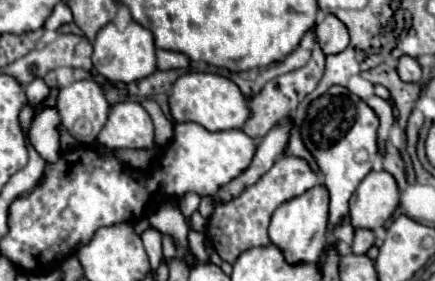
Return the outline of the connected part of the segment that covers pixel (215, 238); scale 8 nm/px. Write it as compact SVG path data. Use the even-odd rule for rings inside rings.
M282 156L256 184L248 186L248 190L244 190L238 198L216 206L214 214L208 220L206 238L210 240L210 244L218 252L218 256L224 262L232 264L242 252L256 248L256 246L268 246L270 244L268 224L270 224L270 216L274 214L274 210L280 204L318 186L318 182L320 182L320 178L310 170L306 160L294 158L294 156Z

